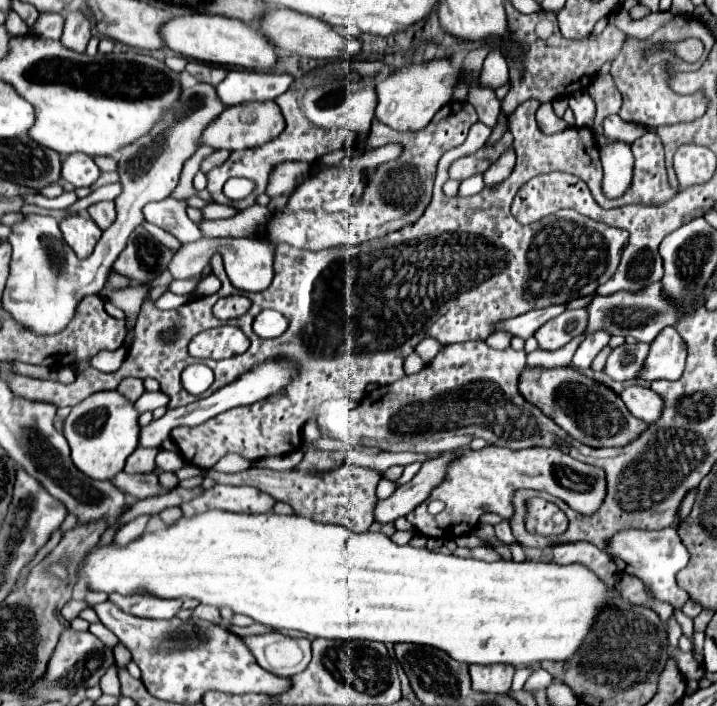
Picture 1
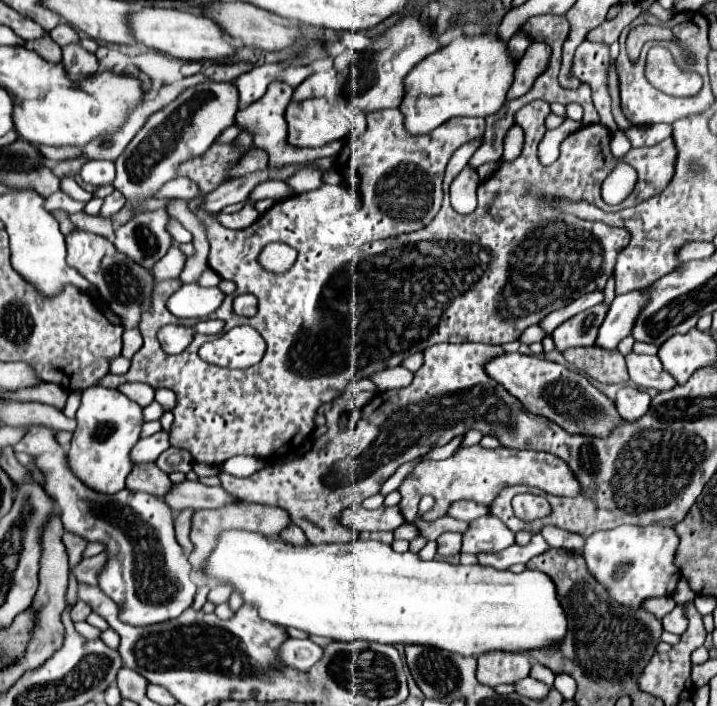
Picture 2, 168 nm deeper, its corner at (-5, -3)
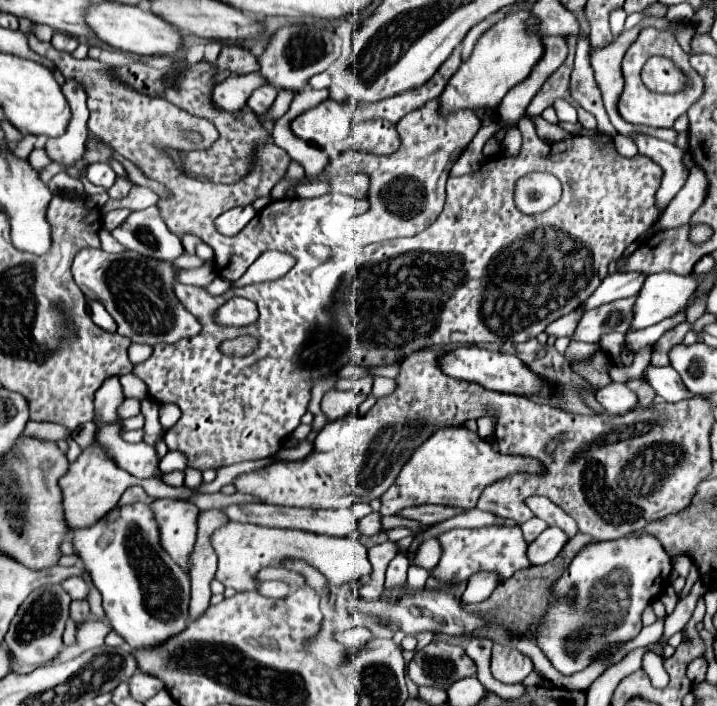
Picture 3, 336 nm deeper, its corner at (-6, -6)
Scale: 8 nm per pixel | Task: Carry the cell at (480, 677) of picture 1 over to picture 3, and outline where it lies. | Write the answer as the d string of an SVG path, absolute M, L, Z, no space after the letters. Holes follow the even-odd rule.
M494 644L492 648L492 676L504 684L518 684L534 670L532 660L516 648Z

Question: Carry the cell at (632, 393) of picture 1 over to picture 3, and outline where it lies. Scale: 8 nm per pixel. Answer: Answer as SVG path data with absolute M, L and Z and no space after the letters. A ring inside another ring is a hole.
M610 382L596 390L596 400L610 412L610 414L626 414L638 402L638 396L620 382Z

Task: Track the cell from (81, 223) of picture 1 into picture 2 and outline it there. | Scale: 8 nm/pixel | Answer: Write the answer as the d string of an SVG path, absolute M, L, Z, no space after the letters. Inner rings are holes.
M73 229L65 237L65 241L67 241L67 263L71 267L75 267L87 281L91 281L99 289L101 297L121 317L125 329L137 327L139 325L139 317L141 317L143 309L147 309L149 295L151 295L153 285L155 285L153 275L151 273L147 275L147 269L143 269L141 265L137 265L131 259L127 259L123 253L119 253L115 249L115 245L111 241L107 241L101 235L95 235L95 233L89 233L89 231L81 231L81 229Z

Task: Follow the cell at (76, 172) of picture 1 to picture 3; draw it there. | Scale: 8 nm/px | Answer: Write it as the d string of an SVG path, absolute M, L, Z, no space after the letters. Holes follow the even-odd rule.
M106 162L90 164L88 170L86 170L86 176L88 176L88 180L90 180L92 184L102 186L102 188L106 188L106 190L108 190L108 188L114 184L114 180L116 180L114 170L112 170Z

